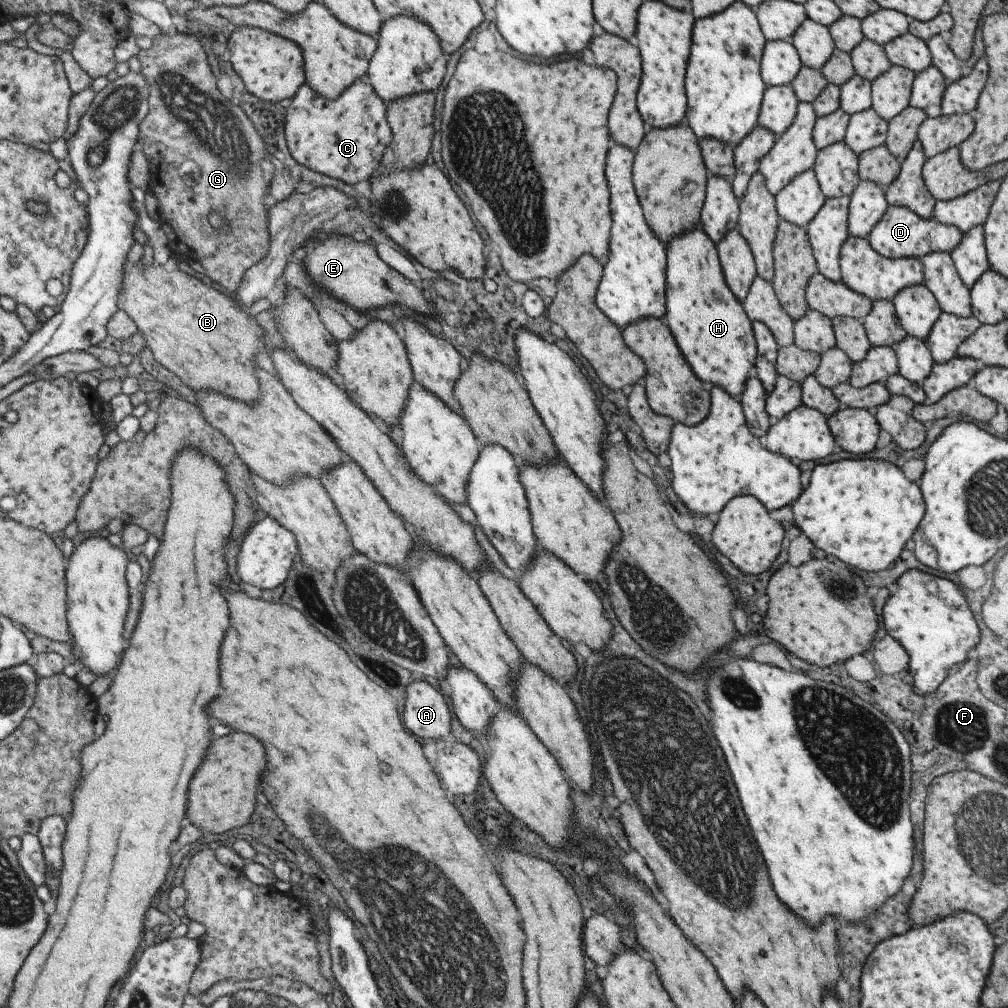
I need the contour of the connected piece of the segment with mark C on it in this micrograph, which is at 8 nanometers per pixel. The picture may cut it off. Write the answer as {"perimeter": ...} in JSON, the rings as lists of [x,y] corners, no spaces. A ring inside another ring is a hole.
{"perimeter":[[[364,78],[354,80],[335,100],[319,96],[303,83],[295,91],[284,114],[284,139],[291,158],[315,172],[349,185],[370,178],[378,168],[391,137],[385,103]]]}

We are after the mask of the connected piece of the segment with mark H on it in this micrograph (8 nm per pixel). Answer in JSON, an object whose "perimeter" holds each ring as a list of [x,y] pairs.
{"perimeter":[[[698,227],[671,237],[665,247],[664,315],[667,328],[690,369],[701,382],[709,382],[709,384],[722,388],[727,394],[737,396],[744,389],[747,370],[754,366],[757,351],[750,320],[747,318],[742,304],[725,284],[716,246]]]}

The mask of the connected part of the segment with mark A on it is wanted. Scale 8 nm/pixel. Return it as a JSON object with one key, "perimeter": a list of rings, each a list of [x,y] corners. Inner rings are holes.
{"perimeter":[[[429,679],[409,681],[404,688],[401,719],[403,726],[415,736],[440,740],[449,731],[449,710],[436,685]]]}

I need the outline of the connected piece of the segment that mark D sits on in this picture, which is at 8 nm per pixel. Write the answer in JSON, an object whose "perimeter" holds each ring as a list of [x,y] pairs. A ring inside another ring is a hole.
{"perimeter":[[[888,205],[866,239],[871,248],[886,259],[900,259],[901,257],[918,259],[935,251],[949,254],[951,249],[959,244],[961,235],[962,232],[955,226],[939,224],[932,217],[924,219],[907,207]]]}

